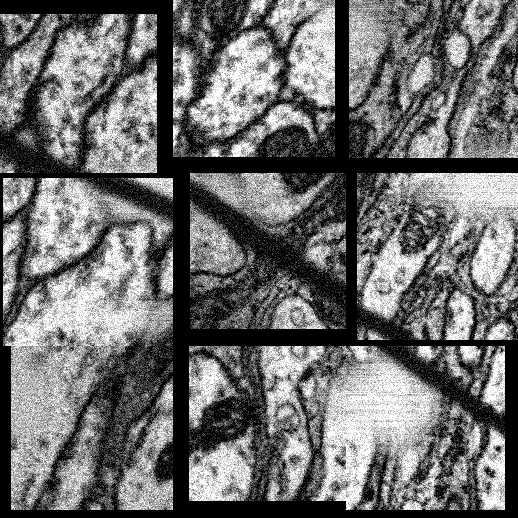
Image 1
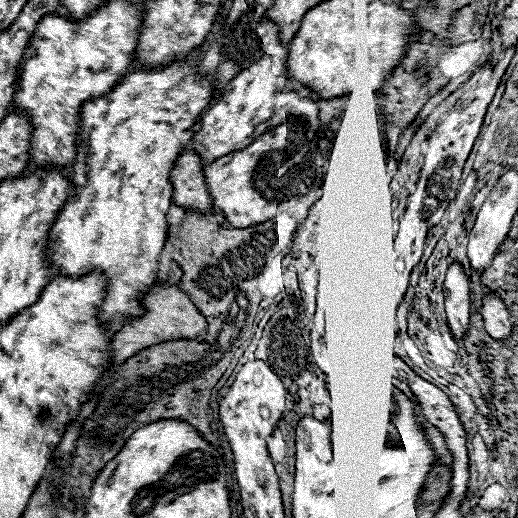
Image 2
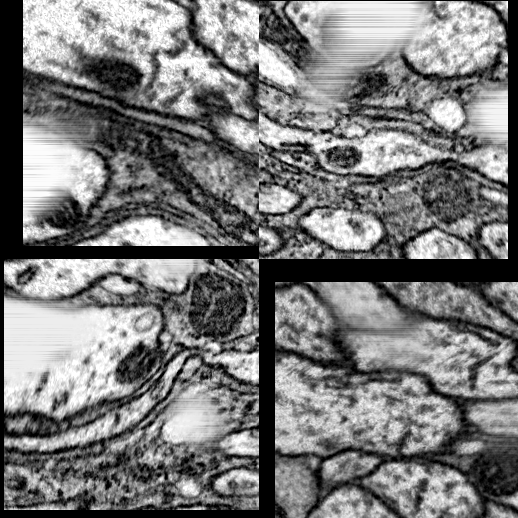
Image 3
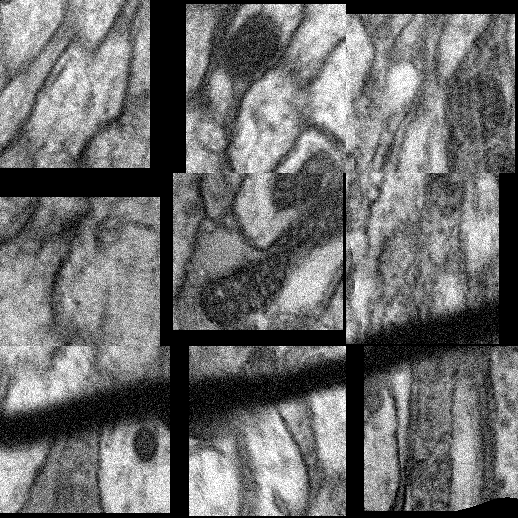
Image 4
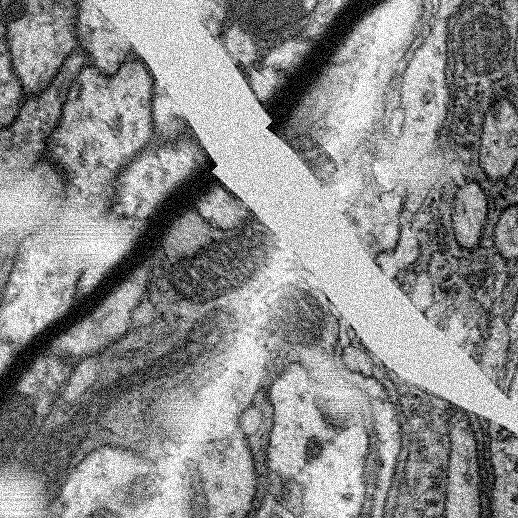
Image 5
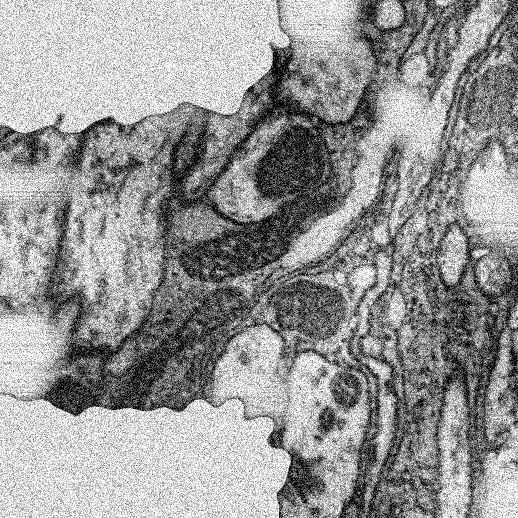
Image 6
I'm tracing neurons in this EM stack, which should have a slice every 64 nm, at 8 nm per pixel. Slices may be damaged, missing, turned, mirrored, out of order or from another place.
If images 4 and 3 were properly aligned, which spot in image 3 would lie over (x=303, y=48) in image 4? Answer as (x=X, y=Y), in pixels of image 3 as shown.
(x=494, y=516)

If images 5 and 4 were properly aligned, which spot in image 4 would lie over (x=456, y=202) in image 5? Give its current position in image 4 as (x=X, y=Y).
(x=433, y=287)

